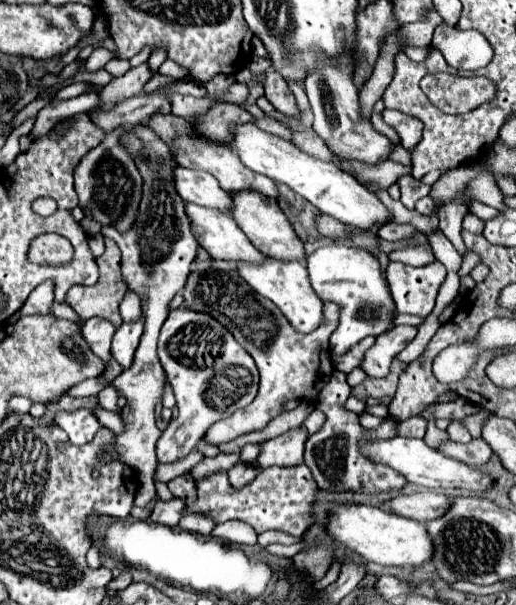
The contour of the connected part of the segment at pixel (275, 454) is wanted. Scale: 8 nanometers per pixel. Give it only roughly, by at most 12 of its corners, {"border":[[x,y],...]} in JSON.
{"border":[[295,427],[265,441],[261,467],[299,465],[309,433]]}

